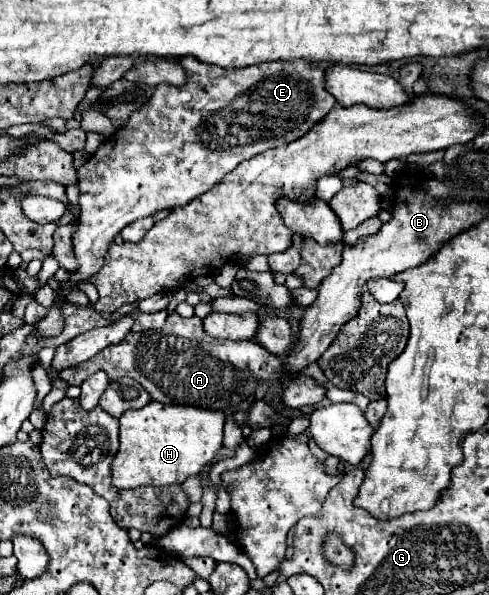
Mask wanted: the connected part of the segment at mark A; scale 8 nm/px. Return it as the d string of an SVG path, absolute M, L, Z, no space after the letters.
M176 312L168 314L168 320L160 330L160 334L130 332L120 344L112 344L92 360L78 364L76 368L64 370L60 378L72 386L80 386L84 378L100 370L96 366L102 366L110 380L116 380L120 376L136 380L156 402L186 404L214 410L226 410L232 404L236 406L242 404L244 400L250 400L254 396L260 378L280 380L284 372L280 358L268 354L268 350L262 348L258 342L216 340L202 330L202 322L198 316L182 318Z

